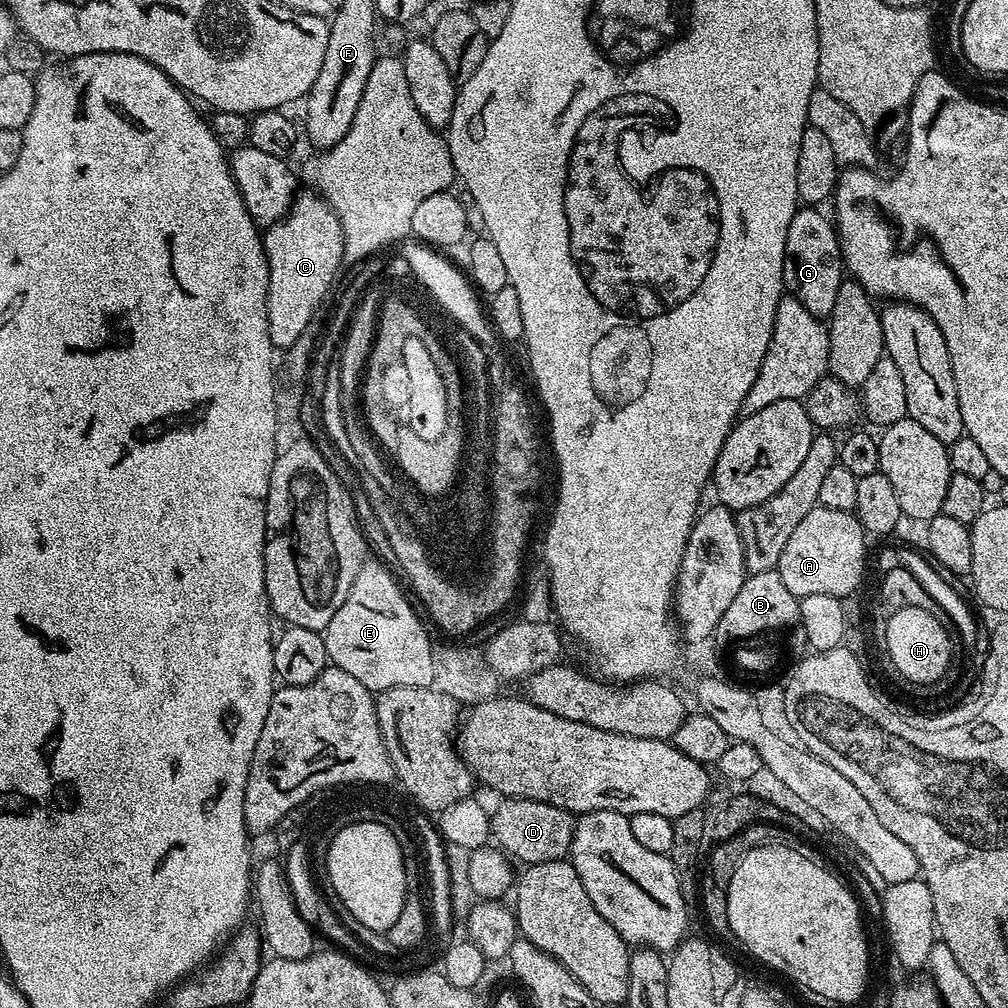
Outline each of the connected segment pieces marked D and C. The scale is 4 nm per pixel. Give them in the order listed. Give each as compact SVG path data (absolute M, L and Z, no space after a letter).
M504 798L499 802L501 804L497 806L496 812L494 808L490 816L490 836L493 841L497 840L495 843L499 850L511 857L513 861L521 860L521 865L527 866L529 864L563 860L571 853L574 826L576 825L576 816L573 813L537 800Z
M304 191L276 223L267 225L262 232L268 259L268 325L276 350L287 350L303 332L309 331L312 315L331 290L340 264L345 263L344 235L334 210L323 196Z

